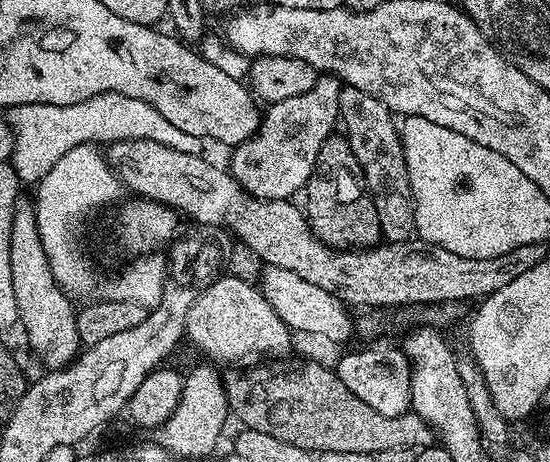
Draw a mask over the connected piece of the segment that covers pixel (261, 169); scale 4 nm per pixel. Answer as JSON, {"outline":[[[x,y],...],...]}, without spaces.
{"outline":[[[320,75],[310,91],[271,102],[263,110],[255,135],[233,148],[232,163],[228,165],[232,176],[249,196],[265,201],[287,201],[303,190],[310,171],[314,171],[322,143],[333,136],[335,129],[332,128],[335,125],[337,128],[340,121],[341,88],[339,77]]]}

